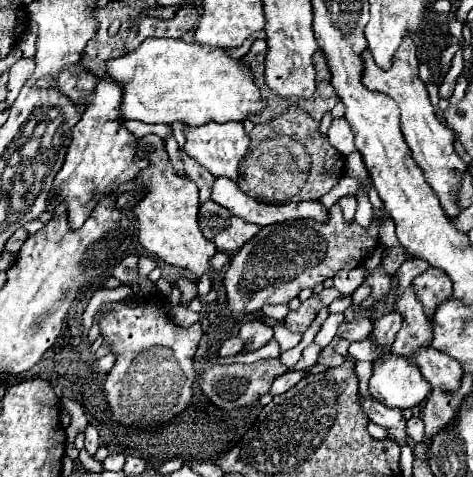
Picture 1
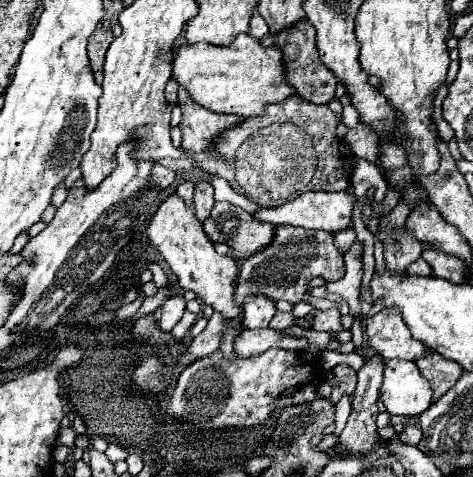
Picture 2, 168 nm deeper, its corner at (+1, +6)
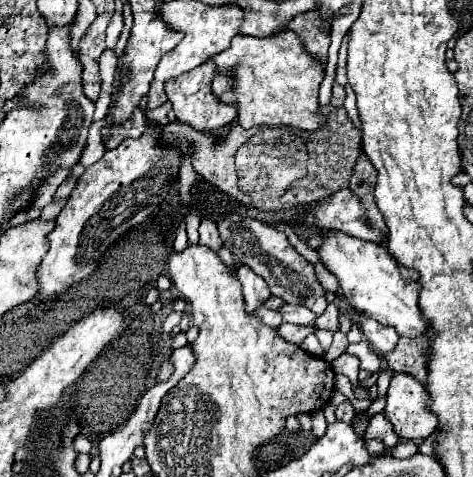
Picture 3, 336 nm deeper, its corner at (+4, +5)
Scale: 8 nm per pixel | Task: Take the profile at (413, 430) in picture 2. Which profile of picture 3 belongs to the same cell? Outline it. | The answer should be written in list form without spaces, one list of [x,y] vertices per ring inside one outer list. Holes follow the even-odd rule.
[[[399,441],[393,449],[387,449],[387,455],[395,457],[395,459],[407,459],[407,457],[413,457],[417,453],[417,445],[411,441]]]

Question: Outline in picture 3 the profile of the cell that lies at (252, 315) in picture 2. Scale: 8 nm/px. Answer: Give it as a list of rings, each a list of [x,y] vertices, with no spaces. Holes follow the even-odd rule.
[[[239,265],[237,267],[237,279],[241,281],[241,291],[243,291],[243,299],[245,299],[245,309],[249,315],[255,313],[255,307],[263,305],[269,299],[269,287],[265,283],[263,277],[259,277],[257,273],[253,273],[247,265]]]

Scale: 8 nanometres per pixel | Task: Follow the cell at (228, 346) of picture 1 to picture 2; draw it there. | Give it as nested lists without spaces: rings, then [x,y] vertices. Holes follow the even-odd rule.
[[[242,328],[238,336],[234,338],[234,352],[242,358],[250,358],[256,354],[262,354],[270,348],[284,348],[284,350],[304,350],[308,346],[306,340],[286,336],[280,330],[272,328],[258,328],[258,330],[246,330]]]

